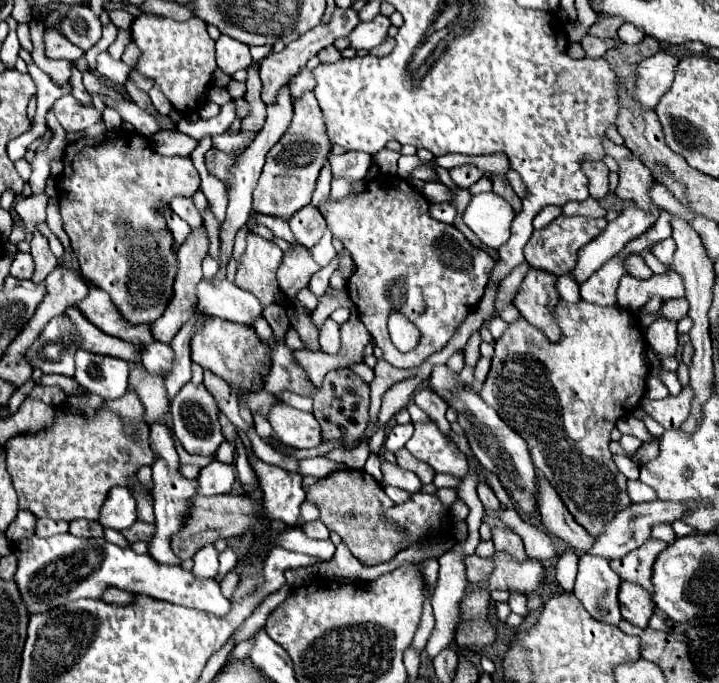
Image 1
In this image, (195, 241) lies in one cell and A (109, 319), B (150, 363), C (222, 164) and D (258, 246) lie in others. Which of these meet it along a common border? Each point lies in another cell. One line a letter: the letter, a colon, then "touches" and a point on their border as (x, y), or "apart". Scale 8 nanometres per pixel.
A: touches (151, 333)
B: touches (161, 342)
C: apart
D: apart

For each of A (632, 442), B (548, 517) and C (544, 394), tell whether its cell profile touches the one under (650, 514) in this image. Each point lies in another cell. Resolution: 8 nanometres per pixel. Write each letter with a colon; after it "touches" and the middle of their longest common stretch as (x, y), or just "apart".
A: apart
B: touches (591, 545)
C: touches (611, 517)

